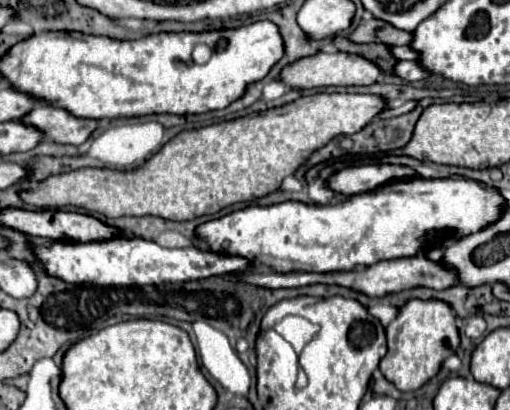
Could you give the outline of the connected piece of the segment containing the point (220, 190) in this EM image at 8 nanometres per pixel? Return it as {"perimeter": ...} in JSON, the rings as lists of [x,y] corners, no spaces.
{"perimeter":[[[313,94],[299,96],[297,100],[269,108],[265,112],[255,112],[245,118],[203,126],[197,130],[183,130],[173,136],[157,154],[153,154],[143,166],[133,170],[111,170],[111,168],[79,168],[67,174],[49,176],[39,182],[35,190],[21,190],[19,198],[35,208],[61,208],[77,206],[89,212],[99,212],[107,218],[119,216],[161,216],[167,220],[193,220],[203,214],[217,214],[219,210],[237,204],[253,202],[269,192],[275,192],[285,176],[291,176],[307,156],[317,148],[325,146],[333,136],[355,134],[373,116],[385,108],[383,98],[373,94]]]}

